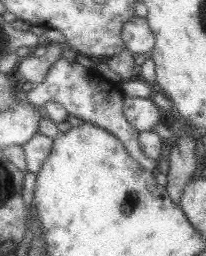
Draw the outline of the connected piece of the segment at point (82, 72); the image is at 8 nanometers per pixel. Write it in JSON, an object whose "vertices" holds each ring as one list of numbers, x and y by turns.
{"vertices":[[60,57,49,66,46,78,41,83,28,88,21,95,35,107,42,108,48,102,58,102,71,116,76,116,83,121,91,122,110,131,123,142,128,155,132,157,142,168,157,172,158,162,152,161,144,152,139,143,139,132,128,122,123,113,123,100,125,95,121,87,112,81,104,80,102,74,94,69,80,65,76,61]]}

